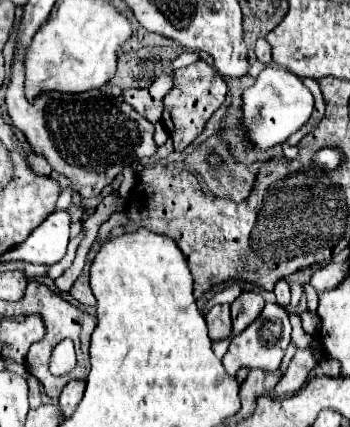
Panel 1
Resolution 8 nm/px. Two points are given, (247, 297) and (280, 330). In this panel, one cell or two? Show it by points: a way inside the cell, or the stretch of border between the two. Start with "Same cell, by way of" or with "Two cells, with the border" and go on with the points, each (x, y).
Two cells, with the border (231, 337), (239, 336), (244, 332), (258, 318), (260, 312), (267, 304)

